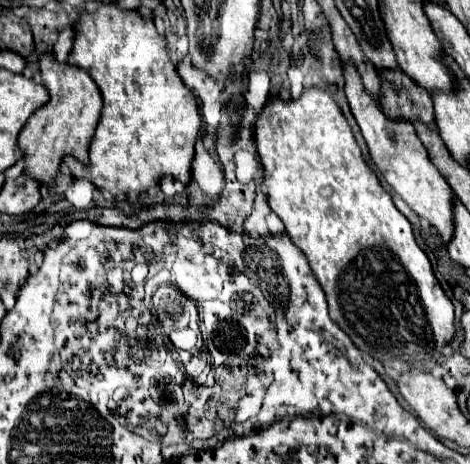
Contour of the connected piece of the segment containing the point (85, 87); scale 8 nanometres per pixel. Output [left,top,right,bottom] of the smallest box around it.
[19,51,103,185]

